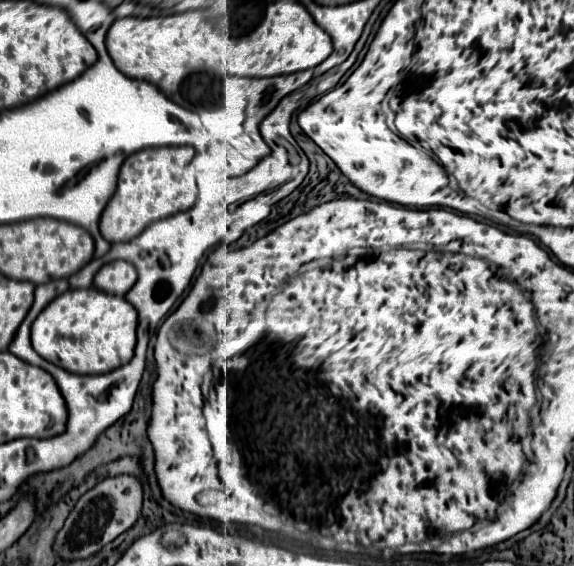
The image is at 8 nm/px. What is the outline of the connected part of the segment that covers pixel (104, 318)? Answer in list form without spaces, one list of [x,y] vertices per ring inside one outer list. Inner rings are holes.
[[[96,288],[68,290],[54,298],[32,324],[32,346],[56,366],[74,374],[104,374],[130,362],[136,346],[134,306],[122,296],[106,294]]]

